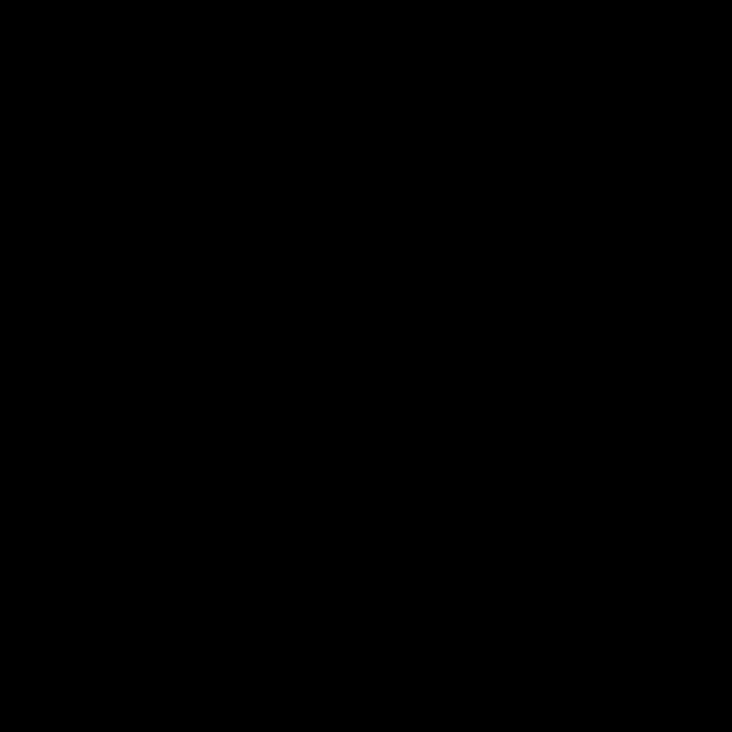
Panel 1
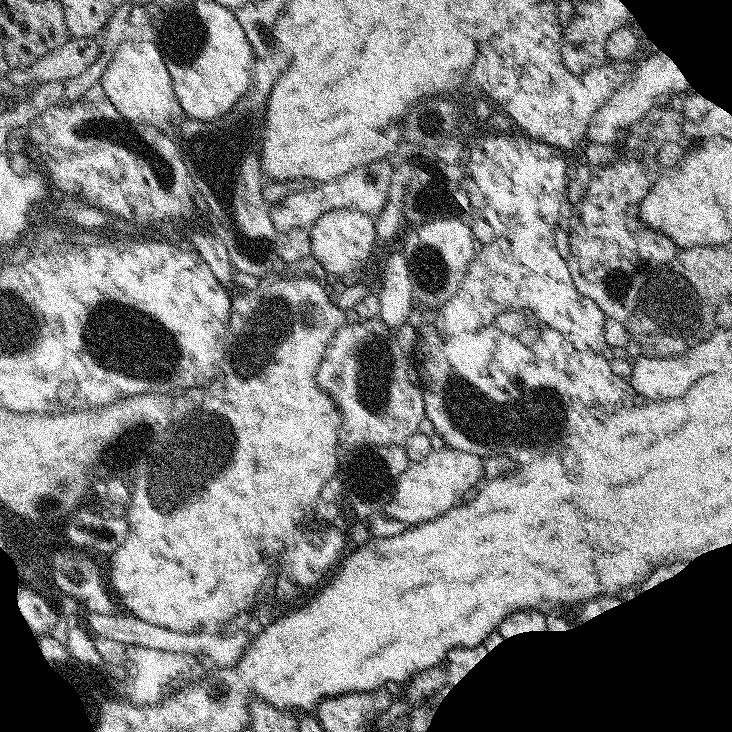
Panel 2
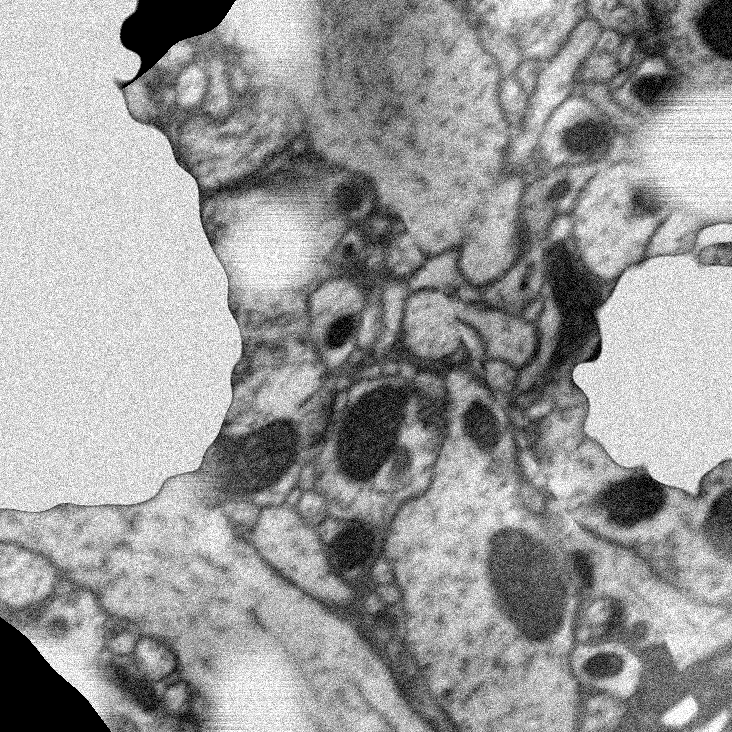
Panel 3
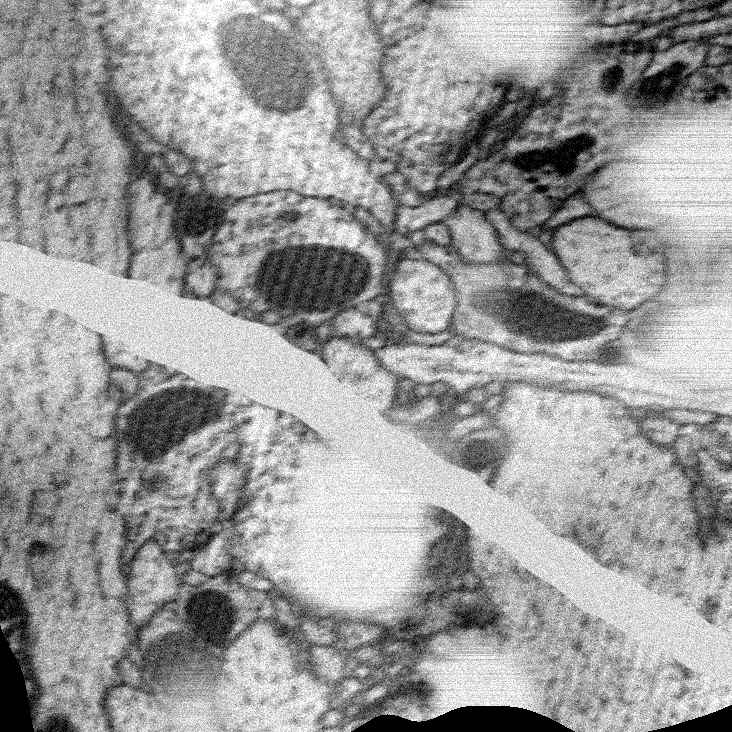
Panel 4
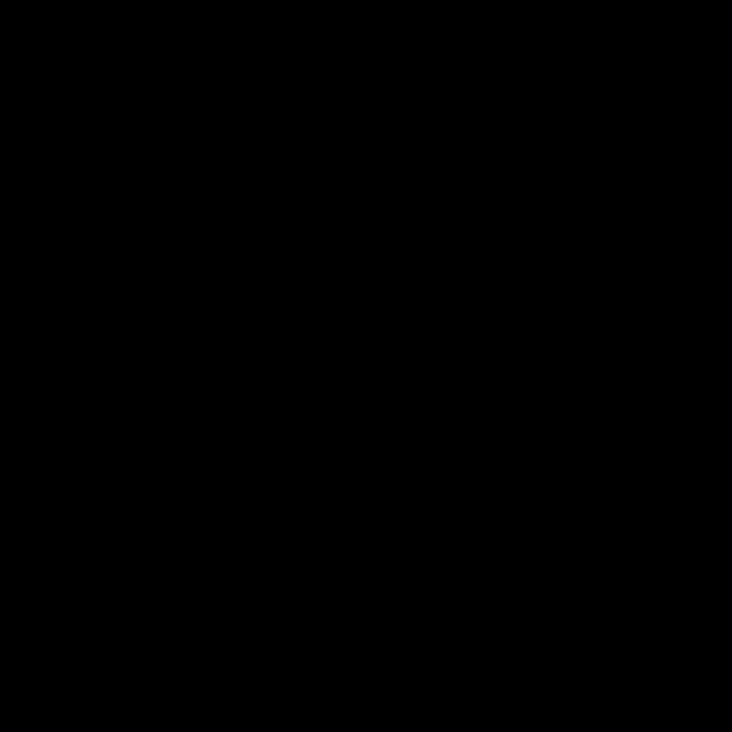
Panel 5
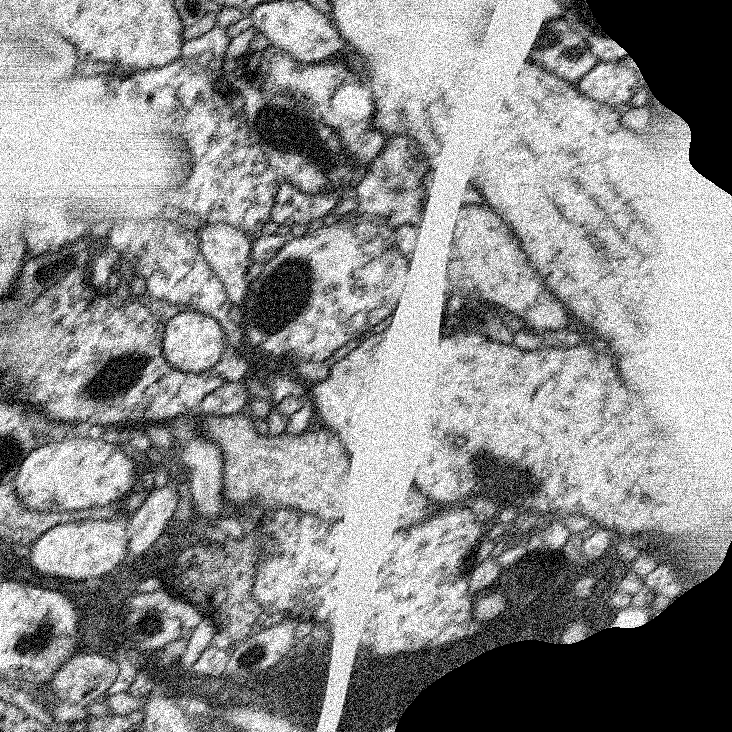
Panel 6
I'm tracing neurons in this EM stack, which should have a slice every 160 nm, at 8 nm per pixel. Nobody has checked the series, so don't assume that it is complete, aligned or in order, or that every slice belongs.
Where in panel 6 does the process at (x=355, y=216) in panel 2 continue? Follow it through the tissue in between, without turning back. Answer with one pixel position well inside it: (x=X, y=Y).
(x=191, y=342)

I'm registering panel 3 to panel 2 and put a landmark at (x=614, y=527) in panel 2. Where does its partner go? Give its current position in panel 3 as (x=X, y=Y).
(x=89, y=541)

